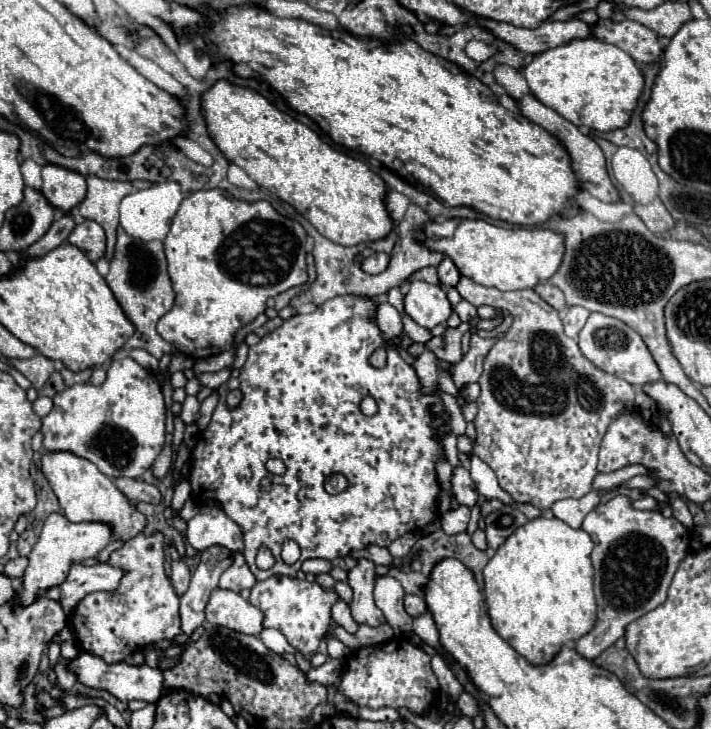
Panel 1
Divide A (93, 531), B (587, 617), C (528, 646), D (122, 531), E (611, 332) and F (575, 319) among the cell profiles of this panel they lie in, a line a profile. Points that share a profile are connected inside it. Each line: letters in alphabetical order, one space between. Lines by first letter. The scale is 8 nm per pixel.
A
B C
D
E
F

